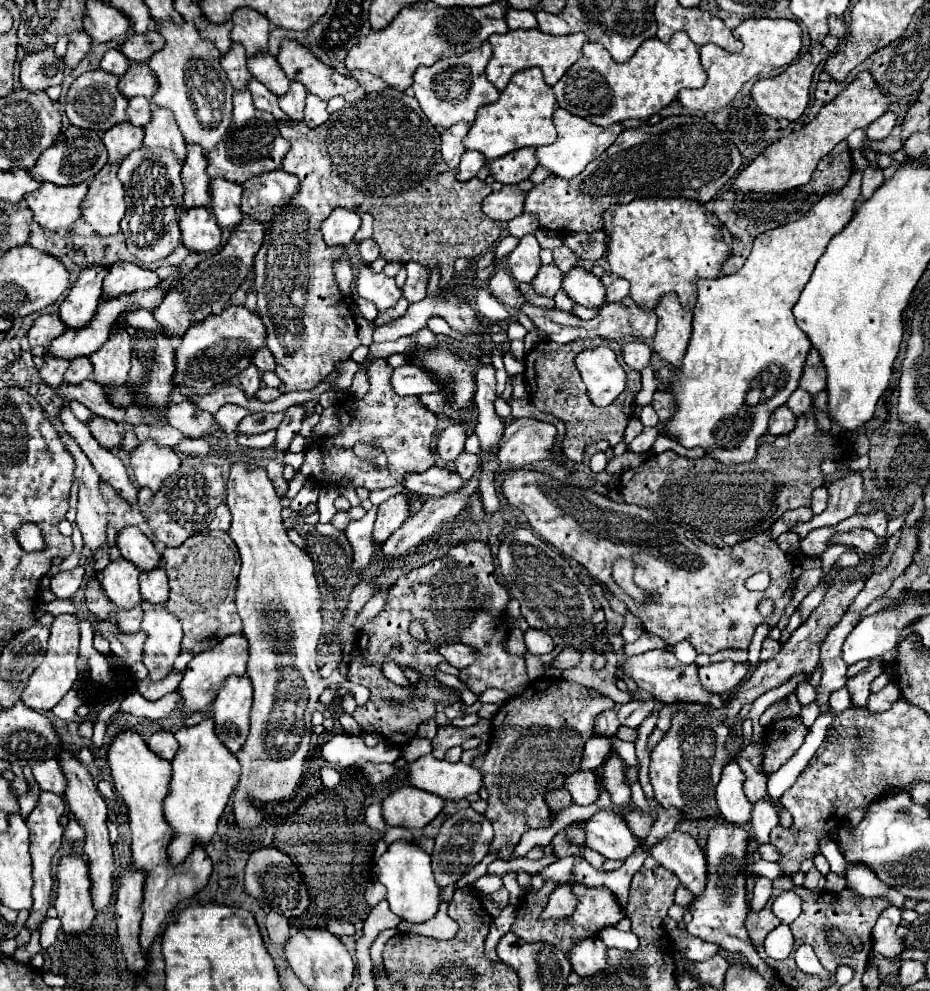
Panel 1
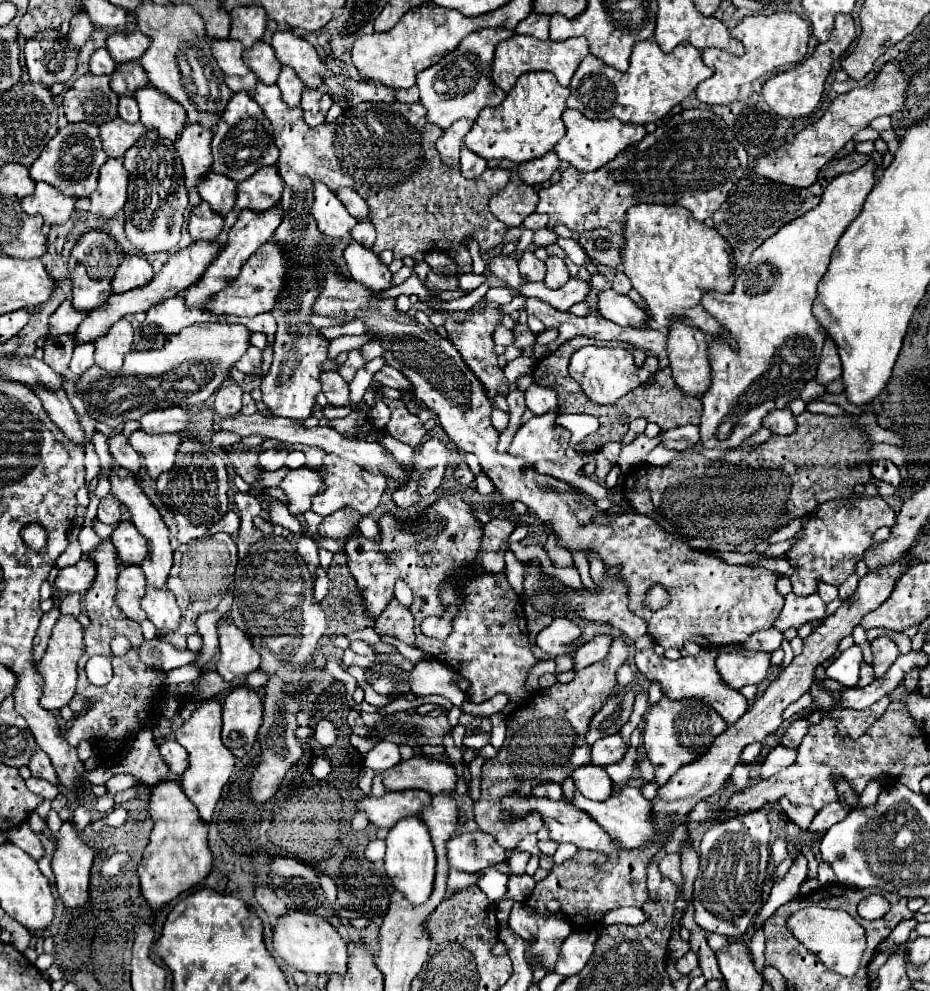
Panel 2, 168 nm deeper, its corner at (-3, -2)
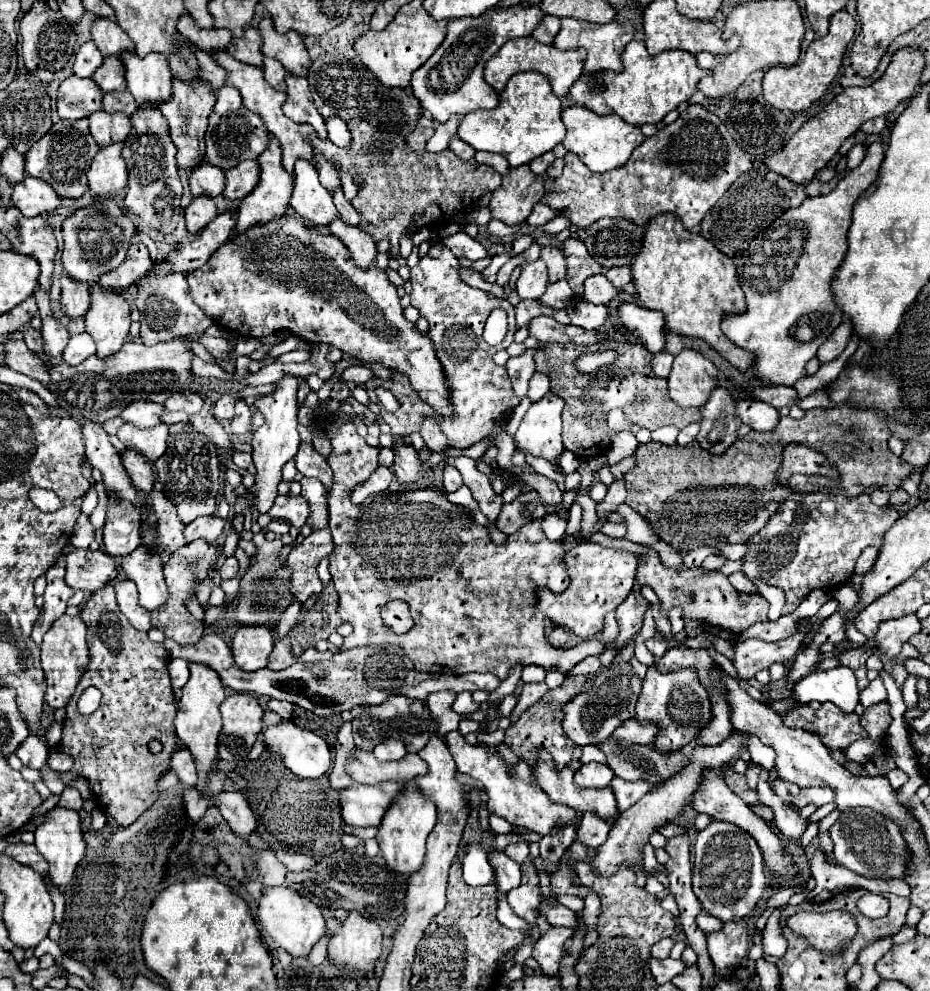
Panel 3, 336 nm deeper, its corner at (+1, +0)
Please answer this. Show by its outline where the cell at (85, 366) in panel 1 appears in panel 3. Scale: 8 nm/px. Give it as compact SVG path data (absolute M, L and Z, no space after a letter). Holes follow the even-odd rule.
M79 333L69 339L67 347L63 349L63 359L71 365L79 365L81 361L91 357L93 353L95 353L95 341L91 339L91 335Z

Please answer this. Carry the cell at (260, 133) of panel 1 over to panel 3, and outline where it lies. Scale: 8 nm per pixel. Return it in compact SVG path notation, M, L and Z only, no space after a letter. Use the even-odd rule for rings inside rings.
M221 87L217 91L217 103L209 115L209 127L205 133L205 143L207 143L205 159L227 171L239 165L241 161L257 159L257 155L261 155L267 147L267 139L269 139L267 127L263 125L259 115L243 107L239 91L235 91L233 87Z

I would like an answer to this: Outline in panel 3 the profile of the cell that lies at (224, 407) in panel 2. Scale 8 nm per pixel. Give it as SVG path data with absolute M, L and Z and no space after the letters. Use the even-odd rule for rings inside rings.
M223 393L215 403L213 403L213 417L215 419L233 419L233 415L235 415L235 411L233 411L233 407L235 407L235 397L231 395L231 393Z

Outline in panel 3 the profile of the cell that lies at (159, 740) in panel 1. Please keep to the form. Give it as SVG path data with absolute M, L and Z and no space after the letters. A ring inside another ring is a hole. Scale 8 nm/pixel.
M187 749L175 751L173 761L171 761L171 771L175 771L185 785L189 785L189 787L195 787L197 785L195 761L193 761L193 757L191 757L191 753Z

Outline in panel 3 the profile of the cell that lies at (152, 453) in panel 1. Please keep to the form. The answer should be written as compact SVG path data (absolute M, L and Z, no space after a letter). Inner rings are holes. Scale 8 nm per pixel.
M125 423L119 431L117 431L117 437L133 451L141 453L143 457L147 457L151 463L157 461L165 449L167 449L167 425L165 423L159 423L151 429L137 429L135 425L131 423Z

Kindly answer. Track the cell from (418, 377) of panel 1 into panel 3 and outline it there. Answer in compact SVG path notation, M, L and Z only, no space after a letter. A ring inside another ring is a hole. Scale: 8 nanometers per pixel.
M349 365L345 371L339 373L337 381L343 381L343 383L345 383L345 381L353 381L353 383L357 383L357 385L363 385L363 383L367 383L371 377L373 377L373 373L371 373L367 367Z

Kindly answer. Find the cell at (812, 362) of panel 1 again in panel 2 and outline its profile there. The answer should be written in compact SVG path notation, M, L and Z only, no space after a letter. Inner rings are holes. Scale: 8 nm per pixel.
M825 341L815 381L819 385L829 385L839 377L839 373L841 373L841 365L839 365L839 355L835 353L835 345L831 345L831 341Z

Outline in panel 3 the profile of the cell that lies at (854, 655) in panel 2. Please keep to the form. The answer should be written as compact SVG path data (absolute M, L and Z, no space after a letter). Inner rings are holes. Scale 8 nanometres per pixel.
M833 667L827 671L813 671L793 685L791 697L795 705L811 701L831 701L843 713L853 713L859 703L859 687L851 669Z

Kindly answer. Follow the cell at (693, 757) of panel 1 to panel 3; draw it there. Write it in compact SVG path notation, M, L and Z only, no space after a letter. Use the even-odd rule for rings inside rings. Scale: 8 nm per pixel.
M655 665L649 667L643 679L643 691L637 701L637 719L651 719L659 723L663 731L659 731L659 739L655 739L653 747L659 747L663 753L679 751L681 747L695 741L697 731L709 723L711 703L707 699L705 687L699 683L695 669L679 669L671 673L659 673Z

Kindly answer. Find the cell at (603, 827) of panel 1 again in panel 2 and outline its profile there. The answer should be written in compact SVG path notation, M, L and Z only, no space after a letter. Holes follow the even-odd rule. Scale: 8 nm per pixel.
M503 797L503 811L511 817L513 815L523 817L531 811L541 813L545 825L551 831L551 839L557 841L557 843L573 843L577 849L589 849L589 851L601 853L605 857L611 857L611 855L619 853L617 841L613 841L611 835L591 815L587 815L585 811L577 809L571 803L565 803L563 799L561 801L551 801L551 799L537 799L537 797Z

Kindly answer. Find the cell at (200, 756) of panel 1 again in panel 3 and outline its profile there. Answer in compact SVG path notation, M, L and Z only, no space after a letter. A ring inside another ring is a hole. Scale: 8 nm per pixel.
M189 663L189 671L191 677L187 681L187 685L181 689L181 699L177 703L177 715L175 715L175 731L179 741L183 743L185 749L191 751L195 765L199 767L199 783L197 789L203 793L205 785L207 785L207 777L211 773L211 765L213 761L217 761L217 735L221 731L221 713L219 713L219 705L225 701L225 687L217 675L215 669L211 669L209 665L203 663Z

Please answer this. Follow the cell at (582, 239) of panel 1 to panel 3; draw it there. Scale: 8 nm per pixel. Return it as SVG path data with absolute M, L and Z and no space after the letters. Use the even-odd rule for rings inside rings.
M603 217L599 219L595 225L587 227L587 229L579 229L579 239L585 243L589 255L603 265L605 269L611 267L619 267L619 265L631 265L635 255L639 253L641 245L643 245L643 235L645 235L645 227L635 225L631 219L621 219L621 217Z

